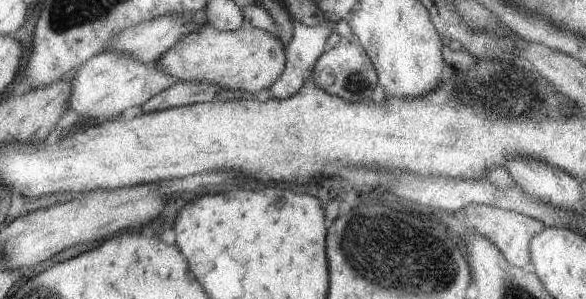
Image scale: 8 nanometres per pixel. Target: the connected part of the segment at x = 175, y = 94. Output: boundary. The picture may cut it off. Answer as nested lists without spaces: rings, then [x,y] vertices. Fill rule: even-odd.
[[[177,82],[148,99],[142,113],[163,111],[169,108],[213,102],[219,86],[207,82]]]

